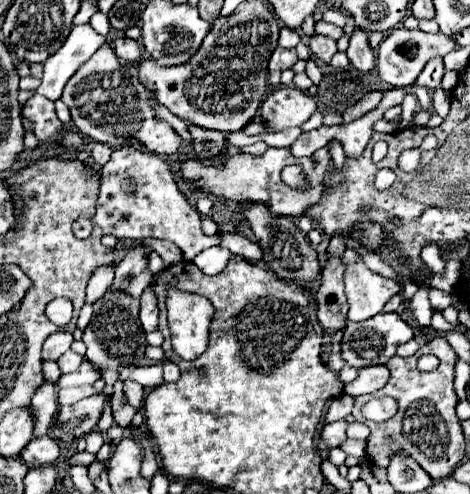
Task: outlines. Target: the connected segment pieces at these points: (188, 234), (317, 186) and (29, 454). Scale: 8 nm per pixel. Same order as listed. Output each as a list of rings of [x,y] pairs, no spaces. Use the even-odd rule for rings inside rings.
[[[137,144],[115,148],[109,162],[101,168],[101,194],[93,220],[103,234],[111,234],[119,240],[171,240],[181,248],[185,260],[193,260],[201,250],[219,244],[219,236],[203,234],[201,216],[179,190],[169,162]]]
[[[269,148],[261,156],[235,154],[235,156],[227,158],[225,162],[211,164],[211,166],[205,166],[201,160],[191,158],[187,162],[183,162],[181,172],[183,172],[185,180],[189,180],[189,182],[195,184],[197,190],[209,192],[213,196],[223,196],[223,198],[229,198],[229,200],[235,200],[235,202],[263,202],[277,216],[283,214],[283,216],[299,218],[307,208],[319,204],[319,200],[321,200],[321,196],[325,192],[325,176],[327,176],[327,170],[329,170],[329,162],[331,162],[331,156],[329,156],[327,150],[317,150],[313,156],[297,160],[295,156],[291,156],[289,148]],[[295,162],[301,164],[305,176],[311,182],[311,190],[309,192],[291,190],[279,178],[281,170],[285,166],[289,166],[289,164],[295,164]]]
[[[49,436],[33,438],[21,452],[21,458],[29,468],[53,464],[57,460],[57,456],[59,456],[59,444]]]

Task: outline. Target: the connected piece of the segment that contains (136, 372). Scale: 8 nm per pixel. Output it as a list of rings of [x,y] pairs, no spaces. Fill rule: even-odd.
[[[153,364],[153,366],[131,366],[131,368],[123,368],[119,372],[119,379],[135,380],[139,382],[145,390],[153,390],[159,384],[163,384],[163,368],[161,364]]]

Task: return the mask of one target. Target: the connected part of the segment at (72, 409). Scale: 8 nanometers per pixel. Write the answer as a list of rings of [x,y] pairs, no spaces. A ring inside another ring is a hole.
[[[95,394],[79,400],[77,404],[61,406],[57,422],[53,424],[53,436],[61,442],[73,442],[75,438],[89,434],[101,418],[105,400],[107,398],[103,394]]]

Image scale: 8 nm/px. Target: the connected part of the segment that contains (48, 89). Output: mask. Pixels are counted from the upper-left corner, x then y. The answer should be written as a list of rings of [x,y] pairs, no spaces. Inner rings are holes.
[[[89,24],[75,26],[67,36],[65,44],[59,48],[59,52],[45,60],[45,72],[37,94],[55,102],[61,96],[67,80],[75,74],[75,70],[79,70],[81,64],[85,64],[95,54],[95,50],[103,42],[105,38],[99,36]]]

